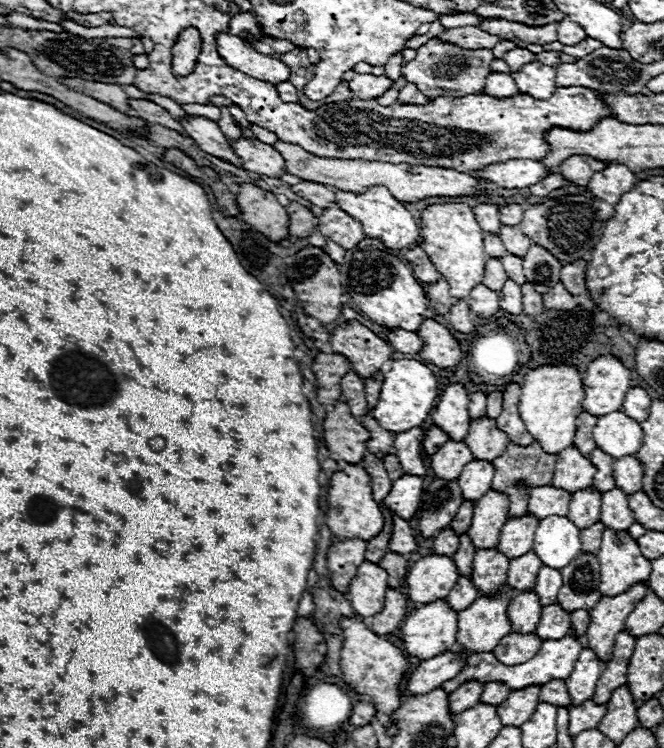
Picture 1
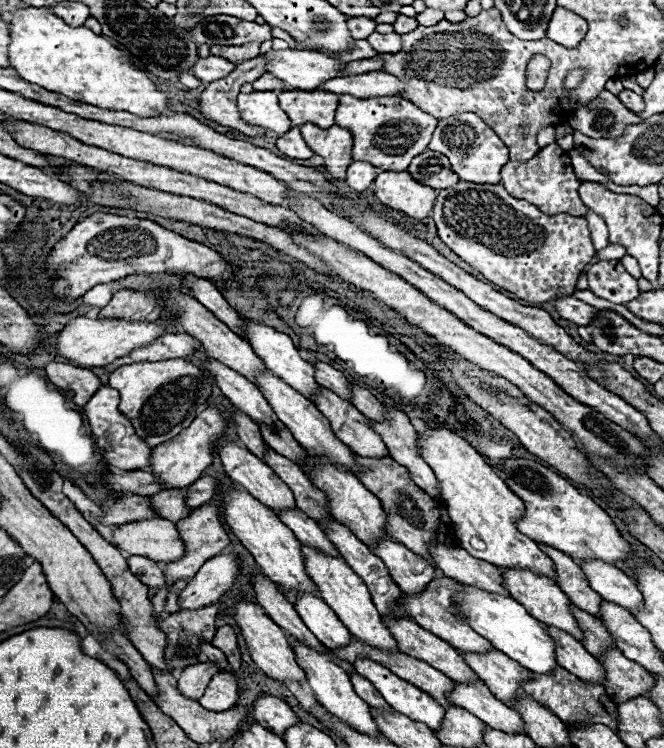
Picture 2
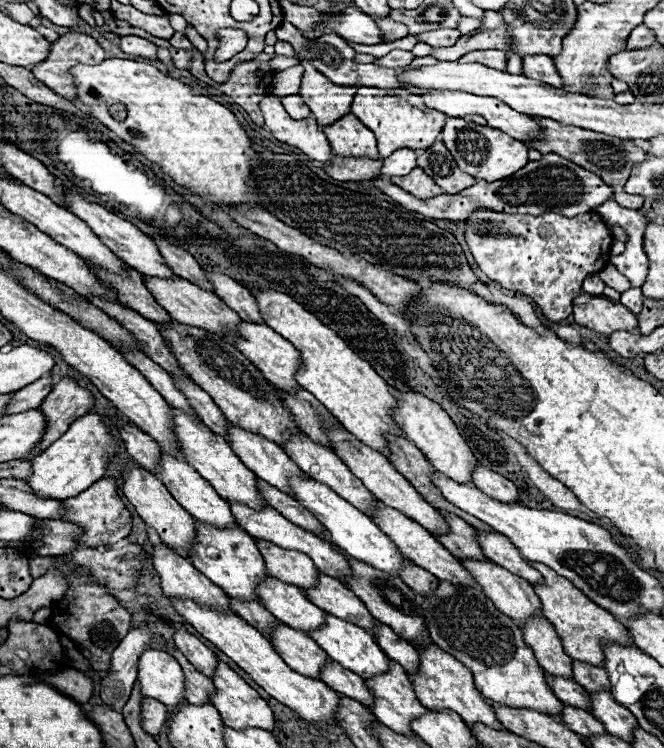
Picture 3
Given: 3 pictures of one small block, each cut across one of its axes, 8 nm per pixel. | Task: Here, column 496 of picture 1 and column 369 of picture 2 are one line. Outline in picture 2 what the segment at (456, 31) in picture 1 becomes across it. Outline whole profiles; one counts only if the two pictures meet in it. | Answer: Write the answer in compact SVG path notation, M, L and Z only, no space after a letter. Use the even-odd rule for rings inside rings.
M374 32L372 36L366 38L372 48L378 52L378 54L392 54L392 52L400 52L402 48L402 36L392 32L392 34L378 34Z

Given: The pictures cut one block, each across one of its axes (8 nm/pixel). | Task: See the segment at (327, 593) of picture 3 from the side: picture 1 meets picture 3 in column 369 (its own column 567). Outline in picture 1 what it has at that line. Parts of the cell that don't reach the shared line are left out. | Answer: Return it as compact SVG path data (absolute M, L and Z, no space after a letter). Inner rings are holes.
M550 604L542 608L540 624L536 626L536 634L542 640L558 640L570 632L570 612L566 612L560 604Z

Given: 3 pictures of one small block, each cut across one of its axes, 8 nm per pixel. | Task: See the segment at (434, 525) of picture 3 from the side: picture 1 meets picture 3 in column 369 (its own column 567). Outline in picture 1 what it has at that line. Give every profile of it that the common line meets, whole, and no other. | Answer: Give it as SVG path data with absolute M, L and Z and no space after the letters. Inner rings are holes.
M570 446L558 454L552 484L568 492L576 492L590 486L594 474L596 474L596 466L590 462L590 458L582 456L578 448Z

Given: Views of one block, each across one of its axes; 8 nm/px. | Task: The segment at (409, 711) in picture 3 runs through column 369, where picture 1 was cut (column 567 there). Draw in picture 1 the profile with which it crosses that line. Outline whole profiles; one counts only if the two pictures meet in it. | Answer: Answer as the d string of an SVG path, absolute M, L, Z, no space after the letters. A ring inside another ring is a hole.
M584 648L576 660L572 676L566 678L572 704L582 704L584 700L592 698L596 690L596 680L600 680L602 670L604 662L590 648Z

